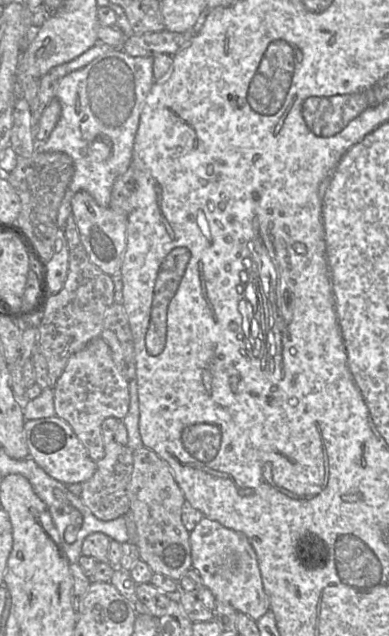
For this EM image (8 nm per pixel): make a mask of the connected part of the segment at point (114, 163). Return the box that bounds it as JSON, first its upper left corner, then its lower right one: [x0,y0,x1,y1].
[36,49,155,207]

